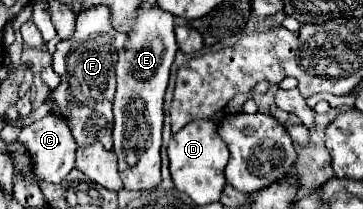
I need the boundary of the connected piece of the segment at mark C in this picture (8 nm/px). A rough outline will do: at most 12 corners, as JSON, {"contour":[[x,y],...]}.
{"contour":[[51,110],[21,128],[37,180],[61,182],[77,144],[69,122]]}

